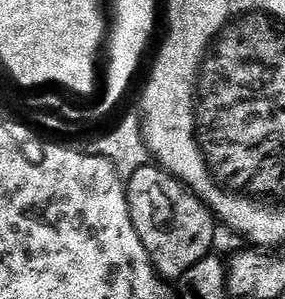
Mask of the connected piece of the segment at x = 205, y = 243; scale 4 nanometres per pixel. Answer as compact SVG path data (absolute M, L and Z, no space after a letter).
M156 164L139 168L127 179L125 188L131 212L131 224L147 248L147 256L157 273L166 280L179 280L187 268L195 268L199 260L210 257L217 238L218 219L212 210L182 184L174 174Z

